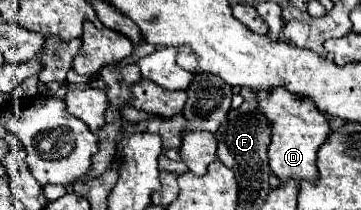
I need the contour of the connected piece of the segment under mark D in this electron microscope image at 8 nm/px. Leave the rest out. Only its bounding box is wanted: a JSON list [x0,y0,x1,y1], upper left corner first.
[259,88,331,180]

